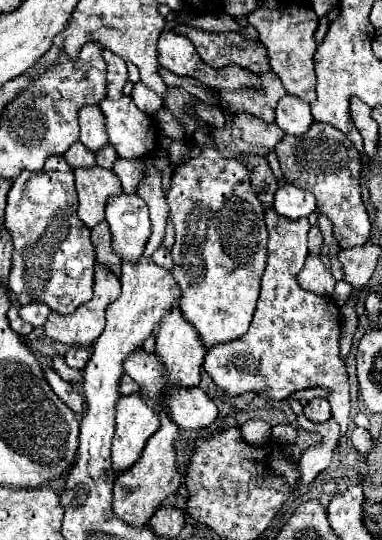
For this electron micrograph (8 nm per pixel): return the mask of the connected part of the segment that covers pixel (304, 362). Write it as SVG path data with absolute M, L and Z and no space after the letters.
M274 208L266 210L266 226L268 226L268 264L266 272L262 276L262 292L258 298L258 308L254 312L250 330L240 340L232 340L228 344L218 344L218 348L212 348L212 352L206 352L204 370L210 374L216 386L226 390L232 396L256 392L264 394L272 400L284 400L296 390L304 388L326 388L330 390L330 406L332 406L332 418L340 424L340 446L342 446L342 464L346 468L354 468L358 464L356 454L348 454L346 442L346 430L350 424L350 394L348 394L348 374L344 360L340 358L340 309L330 296L319 296L312 292L306 292L298 286L298 272L304 266L304 260L308 256L308 230L310 222L306 218L300 220L284 220L284 216L278 216Z

